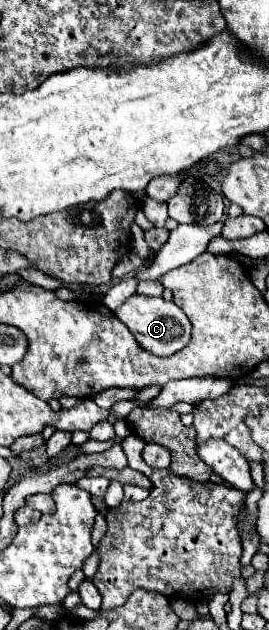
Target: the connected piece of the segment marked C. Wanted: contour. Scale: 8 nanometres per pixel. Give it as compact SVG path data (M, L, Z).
M132 295L128 297L116 311L116 317L130 329L134 339L150 353L158 357L170 357L184 349L190 341L190 321L186 313L174 303L166 301L164 297L148 297L148 295Z

